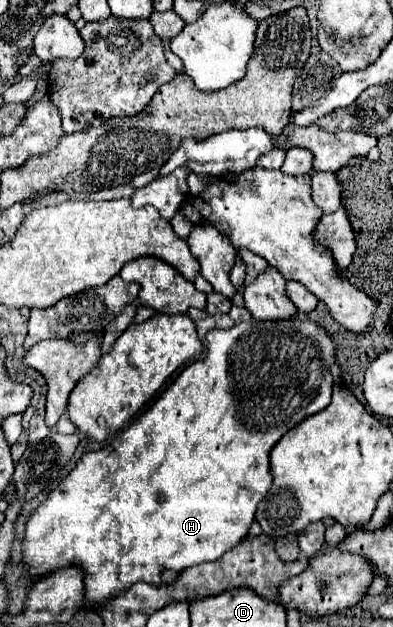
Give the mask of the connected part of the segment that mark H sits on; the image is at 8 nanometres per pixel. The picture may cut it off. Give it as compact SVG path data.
M251 319L247 323L239 323L231 329L211 329L207 335L207 347L203 359L193 361L187 365L177 379L163 391L163 395L139 417L135 419L125 431L121 431L109 445L105 445L99 451L85 453L77 467L59 483L57 489L51 491L45 503L33 511L33 515L27 521L25 541L23 541L23 561L29 565L31 575L41 577L45 573L51 573L55 569L67 567L67 565L79 565L85 571L85 607L95 607L109 597L117 595L119 591L129 589L129 585L137 581L161 585L159 573L161 569L173 569L181 573L183 569L199 563L217 561L223 553L233 549L247 533L255 519L255 511L259 501L265 497L269 487L273 485L271 469L269 469L269 453L277 445L277 441L295 425L299 425L309 415L325 409L331 403L331 389L333 389L333 377L329 373L329 367L335 363L335 341L327 333L327 329L311 319L283 319L283 321L257 321Z

